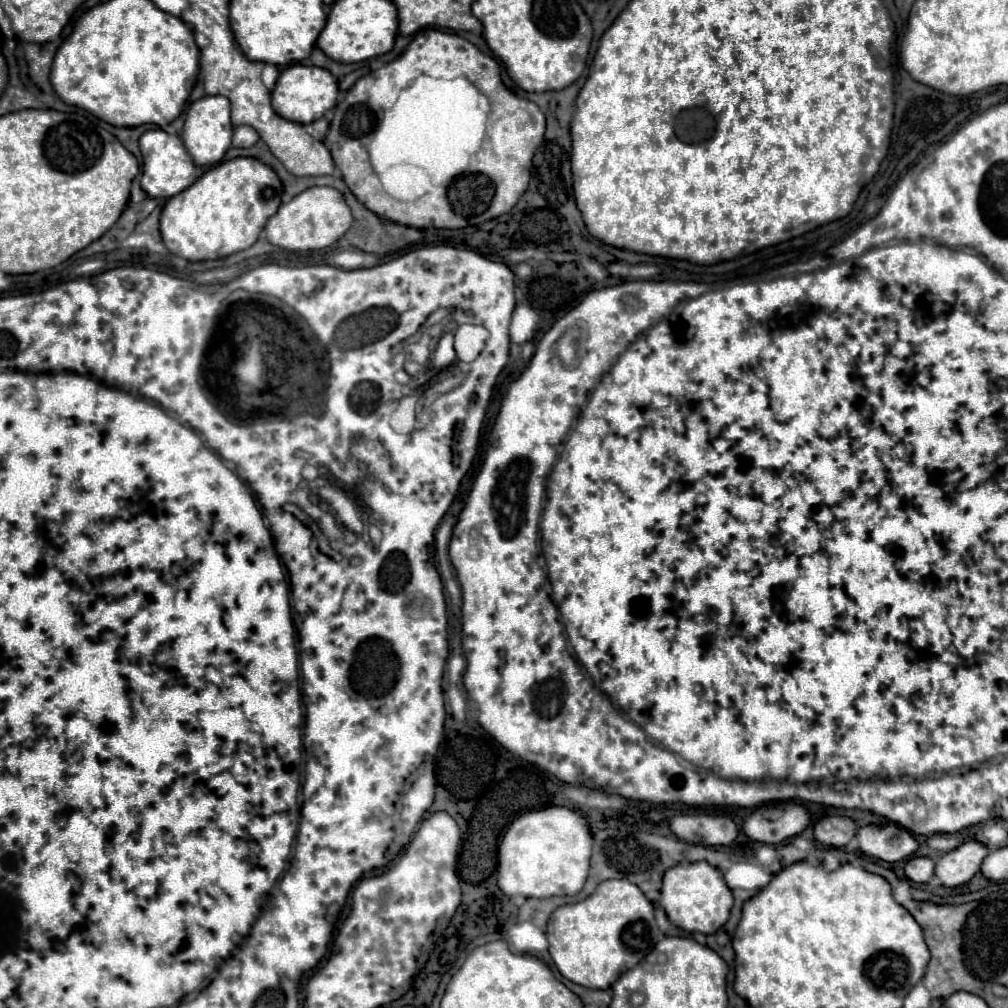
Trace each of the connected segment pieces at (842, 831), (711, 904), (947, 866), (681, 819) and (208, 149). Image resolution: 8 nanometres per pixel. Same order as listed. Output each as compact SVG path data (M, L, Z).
M827 816L815 824L815 840L825 846L843 848L855 836L857 824L847 816Z
M681 862L665 872L659 904L665 908L667 918L675 926L683 928L685 932L713 934L727 922L729 910L733 906L733 894L729 890L729 886L723 882L723 874L717 868L713 868L711 864Z
M977 840L963 842L961 846L943 854L937 860L935 874L943 882L943 886L967 884L975 876L975 872L979 872L987 852L989 852L987 846Z
M693 814L693 816L675 816L671 820L671 832L691 844L703 846L729 846L739 830L729 816L711 816L711 814Z
M203 96L189 106L189 110L185 114L185 126L183 126L181 138L183 138L183 144L187 146L187 152L191 154L193 162L197 166L217 164L217 162L221 162L225 152L229 150L231 136L233 136L229 110L231 110L231 104L225 96Z

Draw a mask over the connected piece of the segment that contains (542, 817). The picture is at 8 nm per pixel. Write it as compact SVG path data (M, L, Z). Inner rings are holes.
M565 806L526 811L515 818L498 847L497 884L507 896L573 896L585 884L591 848L591 828L579 812Z

